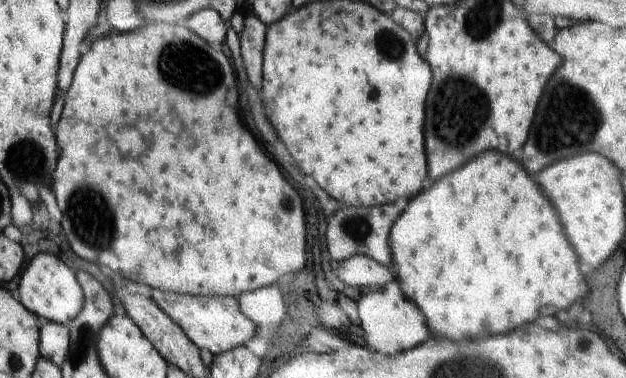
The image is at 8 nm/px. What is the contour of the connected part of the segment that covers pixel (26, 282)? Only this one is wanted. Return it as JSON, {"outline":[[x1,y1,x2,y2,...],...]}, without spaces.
{"outline":[[49,252,36,254,24,267,18,284,18,300,29,312,57,324,70,324,83,308,84,292,73,270,58,256]]}

